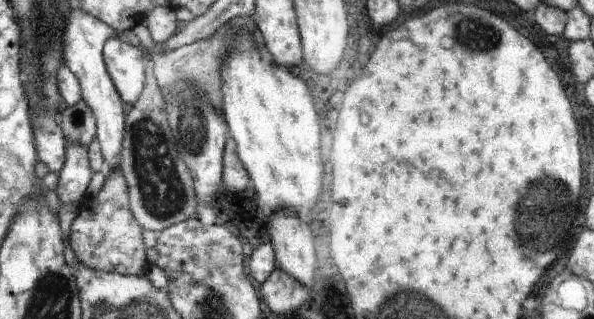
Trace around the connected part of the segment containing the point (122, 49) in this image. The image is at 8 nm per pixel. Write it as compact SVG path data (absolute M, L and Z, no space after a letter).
M119 37L109 38L102 52L117 93L127 105L134 106L143 91L149 61L143 47L127 42Z

